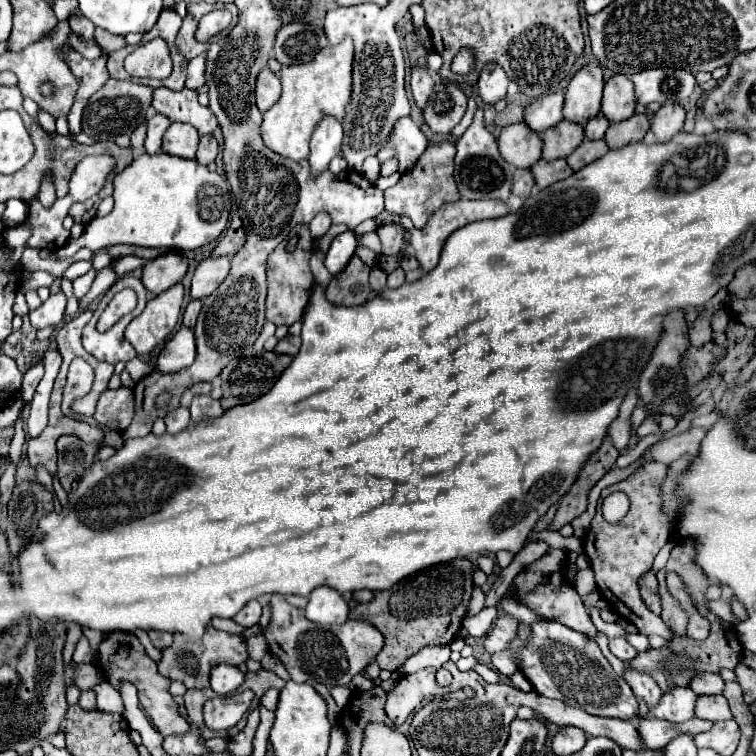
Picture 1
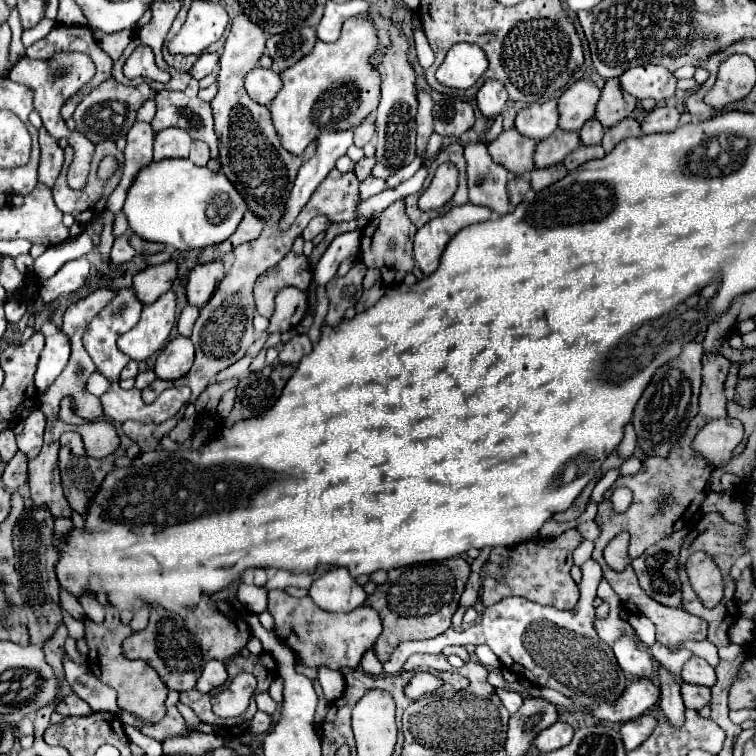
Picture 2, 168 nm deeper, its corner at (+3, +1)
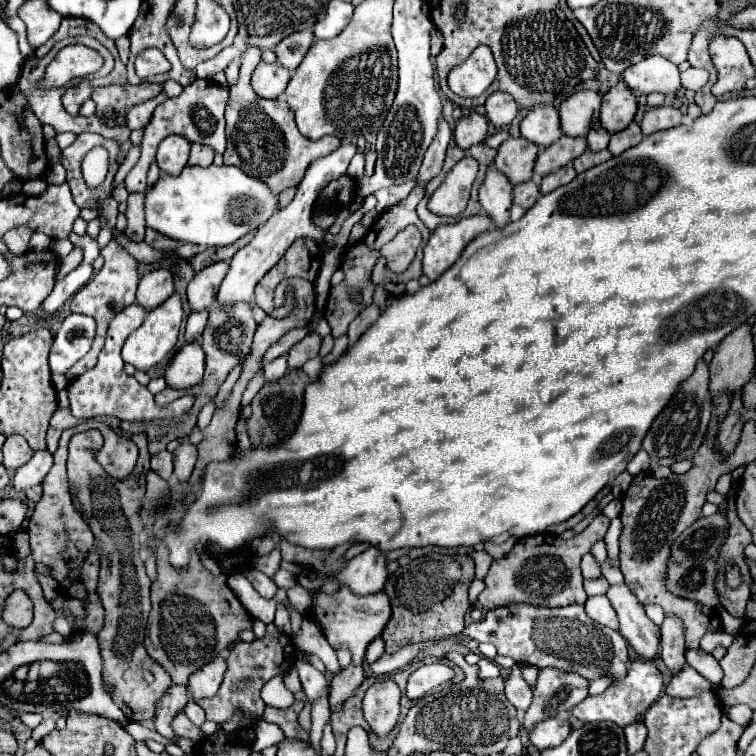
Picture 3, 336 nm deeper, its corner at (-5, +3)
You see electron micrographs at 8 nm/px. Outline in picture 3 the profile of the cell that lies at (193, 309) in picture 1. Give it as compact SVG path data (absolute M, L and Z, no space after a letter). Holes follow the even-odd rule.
M192 312L186 320L186 342L200 342L202 340L202 332L206 328L208 322L208 312Z

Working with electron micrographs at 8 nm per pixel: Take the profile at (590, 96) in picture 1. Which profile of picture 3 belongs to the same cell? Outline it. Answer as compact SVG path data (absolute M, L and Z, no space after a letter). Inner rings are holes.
M592 90L576 92L560 104L560 128L566 136L586 136L594 122L594 112L600 108L602 96Z

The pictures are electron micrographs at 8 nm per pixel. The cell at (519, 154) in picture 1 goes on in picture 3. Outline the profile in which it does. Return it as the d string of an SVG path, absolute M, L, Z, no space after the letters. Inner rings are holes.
M508 138L496 154L494 166L516 186L532 178L538 146L524 138Z

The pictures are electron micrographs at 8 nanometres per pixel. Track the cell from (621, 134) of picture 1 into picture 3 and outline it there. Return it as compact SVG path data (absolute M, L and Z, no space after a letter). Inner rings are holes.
M632 122L626 130L612 134L608 150L612 152L612 156L618 156L618 154L626 152L628 148L640 144L640 140L642 140L642 130L640 130L640 126L636 122Z

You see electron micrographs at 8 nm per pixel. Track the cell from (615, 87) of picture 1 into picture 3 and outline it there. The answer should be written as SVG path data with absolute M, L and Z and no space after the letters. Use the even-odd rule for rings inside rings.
M618 82L604 94L600 108L600 124L610 134L624 130L634 120L634 114L636 114L636 98L630 92L630 88L626 88L624 82Z

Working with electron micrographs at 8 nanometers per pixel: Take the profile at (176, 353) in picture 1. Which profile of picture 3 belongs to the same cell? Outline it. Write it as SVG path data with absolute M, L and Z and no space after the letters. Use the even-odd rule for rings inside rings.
M184 344L170 366L166 368L166 384L176 390L186 390L200 384L204 374L204 350L200 344Z

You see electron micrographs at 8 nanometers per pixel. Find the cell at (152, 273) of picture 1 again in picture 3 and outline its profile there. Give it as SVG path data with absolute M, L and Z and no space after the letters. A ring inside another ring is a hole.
M152 270L146 276L140 278L138 292L136 292L136 302L146 308L154 310L160 302L170 298L174 292L172 284L172 272L170 270Z

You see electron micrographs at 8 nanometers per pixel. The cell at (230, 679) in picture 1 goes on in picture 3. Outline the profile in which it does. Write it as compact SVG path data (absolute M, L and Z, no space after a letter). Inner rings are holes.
M216 656L204 668L192 672L192 676L188 680L188 696L190 696L190 700L212 698L218 692L218 686L222 684L224 672L226 672L226 660L222 656Z

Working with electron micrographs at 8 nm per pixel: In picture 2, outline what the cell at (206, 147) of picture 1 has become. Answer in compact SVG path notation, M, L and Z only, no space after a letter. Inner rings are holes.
M192 140L192 148L190 148L190 160L196 164L196 166L206 166L208 160L210 160L210 150L204 142L200 140Z

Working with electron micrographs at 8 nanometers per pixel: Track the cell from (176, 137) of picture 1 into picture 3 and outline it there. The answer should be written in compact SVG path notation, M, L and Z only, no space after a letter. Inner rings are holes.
M168 136L158 146L156 162L158 162L158 166L164 174L178 176L182 172L182 168L186 166L186 162L188 162L188 154L190 154L190 142L186 138Z

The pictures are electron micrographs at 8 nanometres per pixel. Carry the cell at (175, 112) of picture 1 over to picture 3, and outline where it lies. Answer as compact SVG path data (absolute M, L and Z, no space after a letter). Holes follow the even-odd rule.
M196 78L194 84L186 86L182 90L180 96L166 100L164 104L160 104L154 110L154 116L150 120L150 124L146 126L144 132L144 140L142 140L142 154L140 160L136 162L136 166L130 170L130 174L126 176L126 188L128 192L146 192L146 172L150 168L150 164L156 158L156 148L158 144L172 134L184 136L186 140L190 140L192 144L204 144L214 148L214 152L224 152L226 148L226 134L224 134L224 108L228 102L228 88L216 86L212 80L202 80Z

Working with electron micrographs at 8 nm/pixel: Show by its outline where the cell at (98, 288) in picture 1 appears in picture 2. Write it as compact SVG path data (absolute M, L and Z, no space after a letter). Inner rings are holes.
M126 230L124 236L120 236L118 240L114 240L114 246L112 246L112 256L110 256L110 262L112 266L118 266L118 264L124 264L124 262L130 262L134 258L134 248L128 244L128 236L132 234L132 230Z

